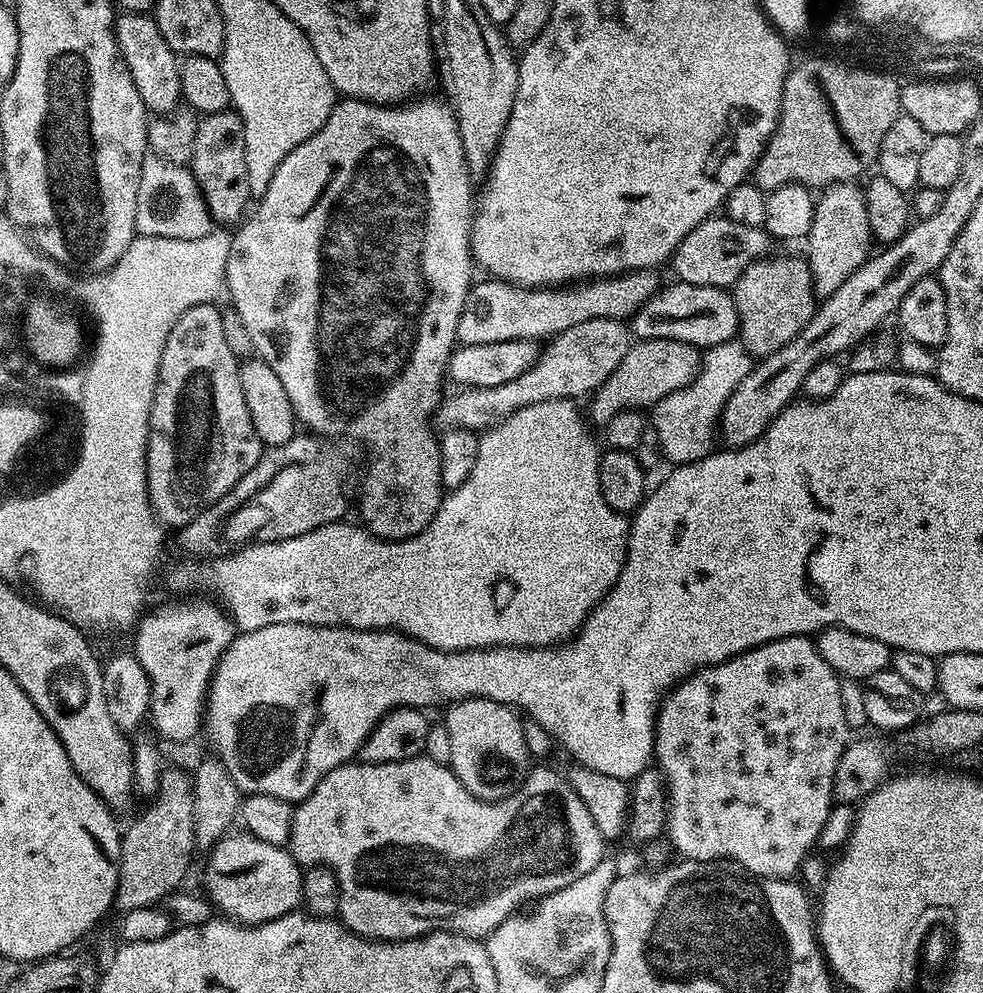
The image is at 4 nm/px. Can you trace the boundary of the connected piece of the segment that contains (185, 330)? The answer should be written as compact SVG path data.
M215 303L199 304L190 310L186 310L186 314L182 314L182 318L178 318L178 322L174 322L174 330L170 330L170 334L166 338L166 346L162 350L156 389L150 406L150 418L148 419L148 497L153 510L156 511L156 519L172 530L185 528L199 512L205 512L211 504L221 500L258 463L262 451L258 434L254 434L254 422L250 422L250 410L246 410L246 398L242 398L238 357L230 350L230 345L222 334L222 311L219 307L216 307Z

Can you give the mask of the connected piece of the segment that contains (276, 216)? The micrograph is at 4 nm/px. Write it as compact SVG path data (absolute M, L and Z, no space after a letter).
M416 98L411 102L405 102L399 106L367 104L365 100L341 99L334 106L334 110L330 110L330 118L326 118L326 126L322 126L322 130L318 130L318 134L306 138L306 142L294 146L294 150L290 150L290 154L286 154L286 158L282 158L278 170L274 170L274 178L270 178L270 186L266 186L266 194L259 197L257 204L260 205L258 205L256 209L253 207L251 211L247 213L243 223L232 232L230 258L226 262L226 292L227 295L232 295L231 307L242 318L246 330L250 333L250 342L254 342L254 346L256 347L255 355L259 357L259 359L265 360L270 366L270 370L274 370L274 374L278 374L278 382L282 382L282 387L286 389L286 398L290 400L290 406L296 415L297 421L299 421L303 427L305 424L305 426L308 427L305 429L307 429L309 433L315 434L317 437L329 438L328 436L349 436L352 440L361 440L361 442L372 451L372 461L368 464L368 473L366 473L365 476L362 476L362 483L358 488L358 508L360 504L360 516L365 520L361 521L366 525L368 531L371 532L373 536L379 536L381 540L405 540L411 536L417 536L422 530L426 530L426 526L434 518L434 514L438 510L438 506L446 491L445 486L442 483L442 474L440 473L440 442L437 433L435 431L432 433L432 428L434 429L432 419L435 417L436 409L440 407L442 399L440 387L442 387L443 384L446 384L448 359L451 358L453 351L458 344L456 339L458 314L462 314L462 306L466 302L466 294L472 289L474 283L474 277L472 277L474 261L472 259L472 246L470 243L472 218L474 215L474 192L472 196L472 184L474 184L474 180L473 177L468 174L466 158L464 157L464 151L462 150L462 138L458 134L456 113L452 111L451 107L449 107L445 101L443 104L440 100L424 99L428 98Z

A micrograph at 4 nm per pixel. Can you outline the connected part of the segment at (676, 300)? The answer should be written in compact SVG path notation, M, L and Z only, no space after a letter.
M672 282L669 288L661 287L630 317L630 332L633 337L670 338L707 350L727 340L737 339L740 330L738 309L725 289Z

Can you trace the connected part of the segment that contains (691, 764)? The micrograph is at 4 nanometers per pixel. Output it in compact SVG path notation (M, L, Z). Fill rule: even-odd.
M784 636L780 640L772 640L757 648L743 652L741 656L732 656L720 664L712 664L701 668L681 680L671 692L656 714L656 746L654 760L664 774L664 783L668 785L668 823L666 836L686 860L703 860L705 862L728 862L733 860L741 864L745 873L753 876L765 876L771 880L787 880L795 877L808 847L819 838L828 824L828 815L834 805L834 770L838 770L838 762L842 758L844 748L850 743L850 729L846 722L846 714L842 714L841 677L822 658L816 648L815 639L808 636Z

